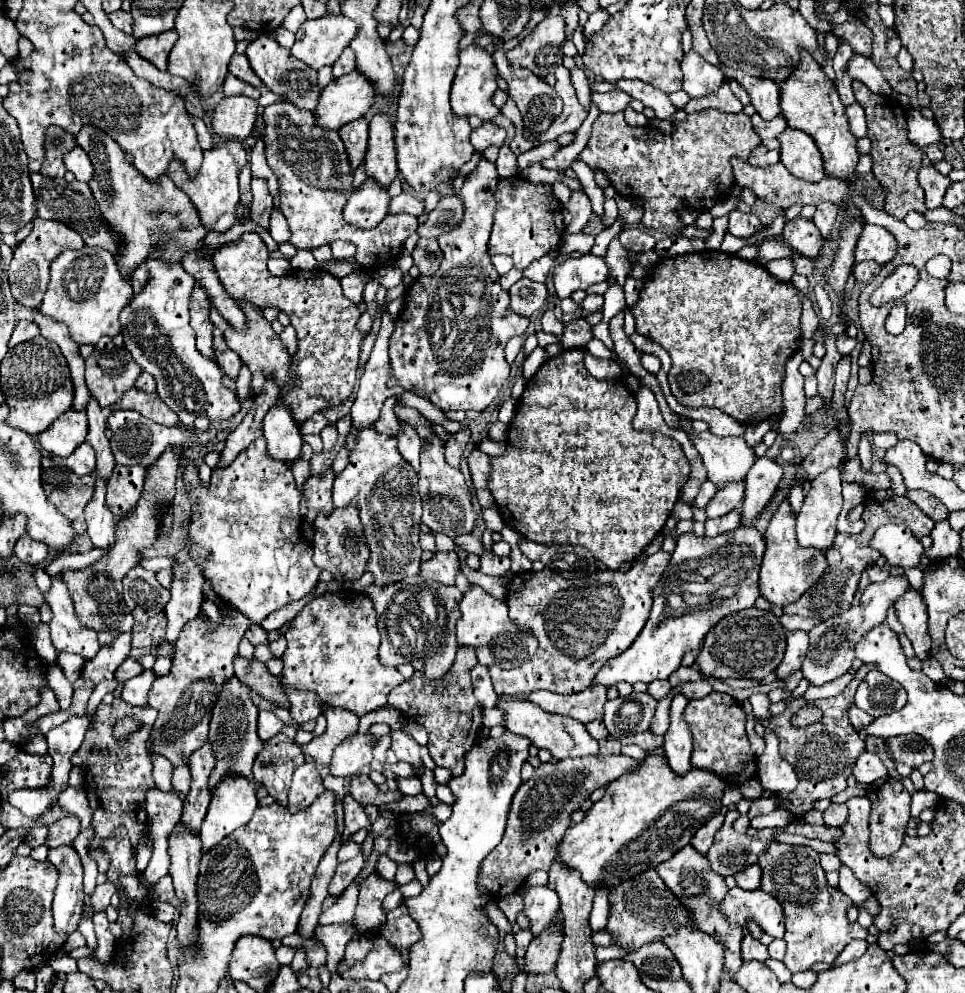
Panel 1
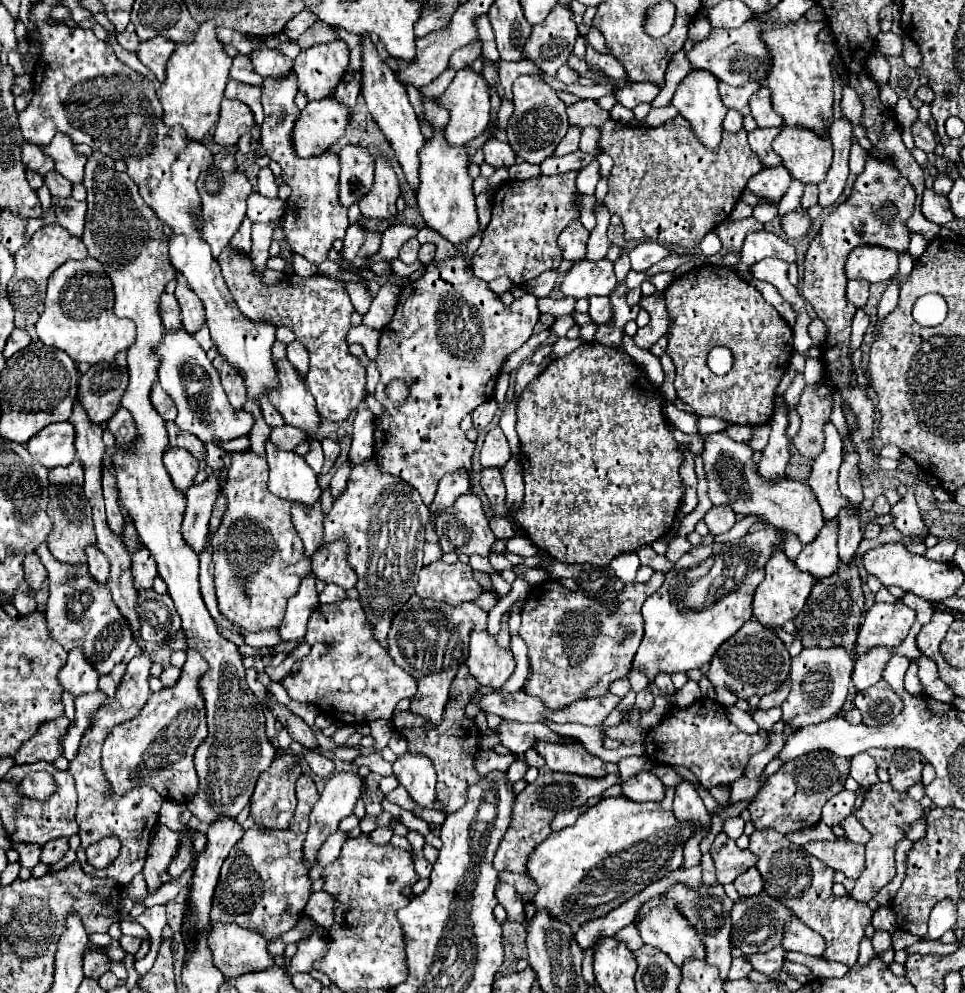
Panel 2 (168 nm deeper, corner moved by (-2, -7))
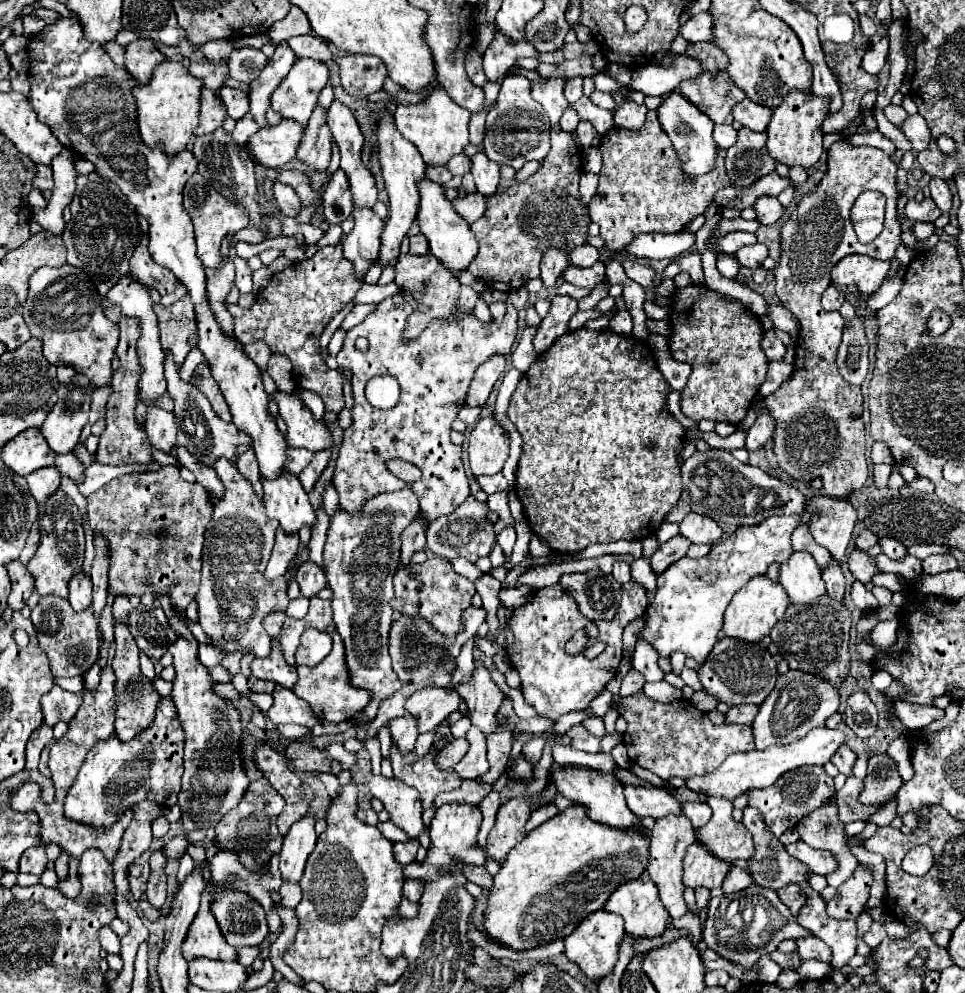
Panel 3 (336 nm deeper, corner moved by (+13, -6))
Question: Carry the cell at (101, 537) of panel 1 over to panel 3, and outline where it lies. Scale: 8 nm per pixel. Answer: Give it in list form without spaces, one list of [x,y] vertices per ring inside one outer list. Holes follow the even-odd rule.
[[[76,573],[70,579],[68,585],[70,585],[68,601],[72,603],[74,611],[84,611],[84,607],[88,607],[92,603],[92,581],[90,581],[90,575]]]

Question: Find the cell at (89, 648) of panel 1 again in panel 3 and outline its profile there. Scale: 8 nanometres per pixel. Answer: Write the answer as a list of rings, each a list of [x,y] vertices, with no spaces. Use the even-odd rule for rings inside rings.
[[[54,685],[52,691],[48,691],[42,697],[42,711],[44,711],[44,723],[54,727],[58,721],[70,721],[72,715],[78,711],[82,703],[82,695],[64,691],[60,685]]]

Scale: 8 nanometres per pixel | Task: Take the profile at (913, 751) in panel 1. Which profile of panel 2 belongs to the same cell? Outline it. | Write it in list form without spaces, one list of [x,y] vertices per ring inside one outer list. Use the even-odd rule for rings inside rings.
[[[895,750],[889,762],[889,782],[897,792],[907,792],[911,786],[921,782],[921,770],[925,766],[925,758],[915,750]]]

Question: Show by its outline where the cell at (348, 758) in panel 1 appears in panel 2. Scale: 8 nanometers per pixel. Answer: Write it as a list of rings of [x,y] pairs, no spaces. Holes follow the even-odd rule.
[[[343,772],[343,774],[333,774],[327,780],[325,790],[321,792],[319,802],[311,810],[311,816],[309,816],[309,832],[307,832],[307,838],[303,842],[303,862],[307,864],[307,868],[317,866],[317,852],[319,852],[319,848],[339,828],[339,822],[343,818],[351,816],[353,806],[359,800],[359,796],[361,796],[361,776],[359,774],[345,774]]]

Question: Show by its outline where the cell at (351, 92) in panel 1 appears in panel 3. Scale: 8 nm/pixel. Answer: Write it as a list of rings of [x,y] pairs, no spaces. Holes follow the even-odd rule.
[[[284,119],[278,125],[264,127],[252,135],[252,143],[248,143],[248,147],[252,147],[252,153],[260,165],[280,169],[296,157],[304,133],[304,125],[294,119]]]

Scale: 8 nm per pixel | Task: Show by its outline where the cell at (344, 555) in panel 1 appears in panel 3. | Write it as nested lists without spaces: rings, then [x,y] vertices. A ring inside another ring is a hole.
[[[306,561],[298,569],[298,573],[296,573],[294,579],[298,581],[300,591],[302,591],[304,597],[314,597],[314,595],[318,595],[320,589],[324,589],[328,585],[328,579],[326,579],[322,567],[316,565],[316,563],[312,563],[312,561]]]

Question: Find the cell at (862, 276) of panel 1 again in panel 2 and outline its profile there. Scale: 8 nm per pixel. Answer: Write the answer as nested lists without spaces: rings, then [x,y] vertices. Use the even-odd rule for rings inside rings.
[[[849,280],[847,288],[845,288],[845,296],[855,308],[863,308],[865,302],[867,302],[867,296],[869,296],[869,282]]]

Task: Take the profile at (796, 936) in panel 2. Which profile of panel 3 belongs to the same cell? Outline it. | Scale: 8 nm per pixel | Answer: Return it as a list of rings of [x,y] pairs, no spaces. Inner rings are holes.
[[[814,935],[796,939],[796,951],[798,951],[800,959],[822,959],[822,961],[830,963],[830,957],[832,957],[832,953],[828,951],[828,945],[822,943],[820,939],[816,939]]]

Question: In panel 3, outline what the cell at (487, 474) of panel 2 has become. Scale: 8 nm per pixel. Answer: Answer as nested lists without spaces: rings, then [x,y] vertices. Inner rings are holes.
[[[496,473],[496,475],[490,475],[490,477],[480,475],[480,477],[476,477],[476,481],[486,495],[492,495],[492,493],[498,493],[498,491],[504,491],[504,489],[510,487],[510,483],[504,479],[502,473]]]

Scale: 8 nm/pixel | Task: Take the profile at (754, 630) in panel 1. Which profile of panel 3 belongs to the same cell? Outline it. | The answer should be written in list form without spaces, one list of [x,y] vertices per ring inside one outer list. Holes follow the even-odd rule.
[[[724,637],[714,645],[714,649],[708,655],[708,659],[704,661],[704,665],[700,665],[698,677],[704,685],[704,691],[710,693],[716,701],[722,701],[730,707],[742,705],[742,703],[760,705],[774,689],[778,671],[776,671],[774,657],[760,643],[748,643],[742,639]]]

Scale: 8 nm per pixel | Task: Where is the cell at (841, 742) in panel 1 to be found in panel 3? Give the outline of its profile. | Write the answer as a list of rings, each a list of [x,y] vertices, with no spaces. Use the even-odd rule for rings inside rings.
[[[814,765],[814,767],[798,767],[792,771],[786,771],[774,785],[764,789],[750,789],[746,795],[748,795],[748,807],[758,809],[760,817],[770,827],[770,831],[780,837],[786,829],[796,827],[796,823],[804,819],[808,811],[818,809],[832,793],[834,793],[832,777],[826,775],[824,767]]]

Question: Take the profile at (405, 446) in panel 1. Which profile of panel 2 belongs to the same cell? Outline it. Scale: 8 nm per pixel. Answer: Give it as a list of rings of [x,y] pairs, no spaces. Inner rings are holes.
[[[459,246],[457,252],[459,252],[459,254],[457,254],[455,258],[447,258],[447,260],[441,260],[441,262],[427,264],[427,266],[425,266],[425,276],[421,276],[419,280],[415,280],[415,282],[403,286],[403,290],[401,290],[401,294],[399,294],[399,302],[397,302],[395,316],[393,316],[393,320],[387,324],[387,328],[381,330],[381,338],[379,338],[379,344],[377,344],[379,354],[377,354],[375,366],[377,366],[377,370],[379,370],[379,374],[381,374],[381,378],[379,378],[379,382],[377,382],[377,388],[375,388],[375,394],[373,394],[373,396],[375,396],[377,402],[381,402],[383,414],[375,418],[375,436],[373,436],[373,438],[375,438],[375,452],[373,452],[373,456],[377,458],[377,464],[379,464],[379,468],[383,468],[383,472],[393,474],[393,476],[399,476],[401,480],[405,480],[407,484],[411,484],[411,486],[419,492],[419,496],[423,498],[425,504],[431,504],[431,502],[433,502],[435,492],[437,492],[437,482],[439,482],[445,474],[451,474],[451,472],[457,472],[457,470],[465,470],[465,472],[469,474],[469,478],[471,478],[471,456],[473,456],[475,444],[467,440],[465,432],[461,432],[459,422],[463,420],[465,414],[471,414],[479,404],[483,404],[483,402],[487,402],[487,400],[493,398],[493,388],[495,388],[495,382],[497,382],[497,378],[499,378],[499,372],[501,372],[501,366],[503,366],[505,358],[507,358],[513,350],[519,350],[519,348],[531,338],[533,328],[535,328],[535,324],[537,324],[537,320],[539,320],[537,298],[535,298],[533,294],[527,294],[527,292],[525,292],[525,296],[521,296],[519,302],[513,302],[511,306],[505,306],[505,304],[499,302],[499,298],[487,288],[487,284],[485,284],[483,280],[475,278],[473,272],[465,266],[465,260],[463,260],[465,246]],[[395,378],[405,380],[405,382],[409,384],[409,392],[411,392],[409,398],[407,398],[405,402],[401,402],[401,404],[393,404],[393,402],[389,402],[387,396],[385,396],[385,386],[387,386],[391,380],[395,380]]]

